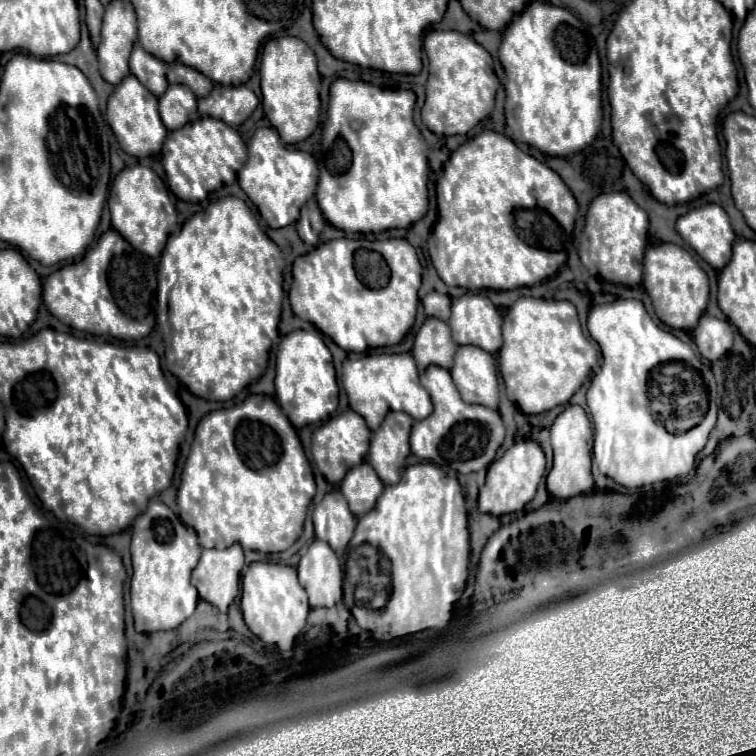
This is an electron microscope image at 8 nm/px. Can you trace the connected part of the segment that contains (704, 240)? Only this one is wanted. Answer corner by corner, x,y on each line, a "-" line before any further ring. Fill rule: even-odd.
703,205
679,217
677,233
713,269
721,271
729,263
735,233
729,215
719,205

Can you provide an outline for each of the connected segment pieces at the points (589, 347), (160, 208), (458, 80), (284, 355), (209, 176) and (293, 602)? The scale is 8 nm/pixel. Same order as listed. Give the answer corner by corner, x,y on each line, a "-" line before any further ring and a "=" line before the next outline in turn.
519,297
503,319
503,347
499,351
499,371
505,381
507,397
519,405
525,415
545,413
557,405
565,405
579,387
587,381
587,375
599,361
599,349
583,335
577,309
569,301
549,301
=
143,165
125,167
115,177
107,205
111,214
112,228
117,229
135,247
135,251
149,257
161,255
165,241
178,227
177,211
167,187
161,183
161,179
153,169
=
431,31
425,35
423,47
429,57
427,99
421,109
423,125
445,137
469,133
493,111
499,79
493,71
491,55
473,37
459,31
=
293,331
281,339
277,353
275,399
297,429
323,421
337,409
339,387
335,379
333,357
319,331
=
201,117
195,123
189,123
187,127
175,131
173,135
168,135
163,145
163,167
167,173
167,183
169,189
183,201
203,201
209,193
221,189
225,183
233,183
237,171
243,167
243,163
247,161
247,147
243,143
243,139
239,137
239,133
229,127
227,123
219,121
219,119
211,119
211,117
=
251,563
243,575
241,611
251,633
269,645
277,645
281,651
289,651
309,613
307,593
297,581
297,569
277,563

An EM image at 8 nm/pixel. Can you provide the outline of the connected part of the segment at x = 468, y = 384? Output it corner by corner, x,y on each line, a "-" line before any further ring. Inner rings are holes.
473,345
459,347
451,377
465,403
497,409
497,371
491,353

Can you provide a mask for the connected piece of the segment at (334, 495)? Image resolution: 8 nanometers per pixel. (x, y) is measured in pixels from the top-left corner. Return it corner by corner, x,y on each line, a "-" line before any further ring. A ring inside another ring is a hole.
331,491
313,509
315,537
329,543
333,551
343,551
353,537
357,517
351,515
347,501
339,491

